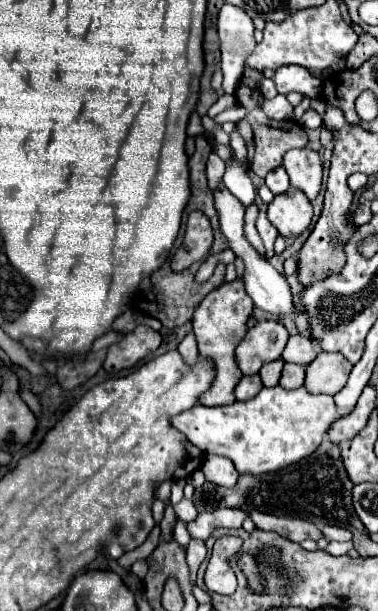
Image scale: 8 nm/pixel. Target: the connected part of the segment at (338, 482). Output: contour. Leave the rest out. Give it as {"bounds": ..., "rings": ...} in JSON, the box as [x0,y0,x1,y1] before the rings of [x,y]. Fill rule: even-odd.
{"bounds":[194,445,362,527],"rings":[[[322,445],[310,457],[280,469],[268,475],[240,475],[234,487],[220,487],[214,483],[204,483],[194,491],[194,505],[200,513],[216,511],[220,507],[236,507],[246,513],[262,511],[272,515],[290,515],[296,519],[310,519],[318,527],[336,525],[336,527],[362,527],[362,521],[354,515],[354,507],[350,503],[352,483],[346,475],[338,445]]]}

